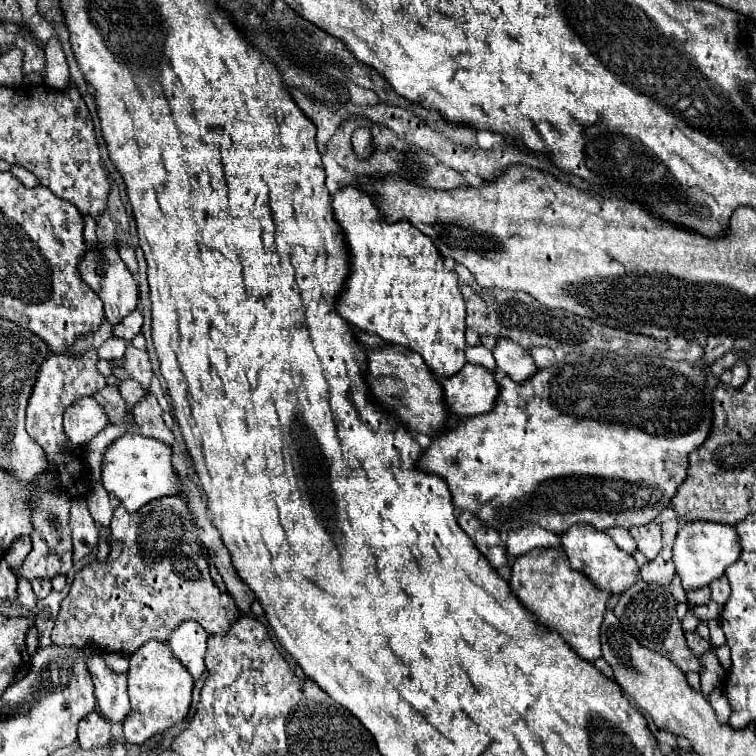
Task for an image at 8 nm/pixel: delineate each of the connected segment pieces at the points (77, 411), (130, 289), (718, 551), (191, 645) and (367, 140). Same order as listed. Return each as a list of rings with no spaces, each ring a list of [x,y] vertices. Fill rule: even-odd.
[[[91,396],[79,398],[65,410],[65,430],[75,446],[83,446],[109,424],[107,412]]]
[[[97,242],[97,252],[87,252],[87,256],[83,258],[83,264],[79,266],[79,272],[83,274],[83,280],[91,286],[91,290],[103,300],[105,306],[105,320],[109,324],[119,324],[123,322],[123,318],[127,314],[131,314],[137,304],[139,304],[139,290],[137,290],[137,282],[131,276],[131,272],[127,270],[125,262],[119,258],[117,250],[111,246],[103,246],[101,242]]]
[[[687,522],[677,532],[673,546],[673,564],[675,574],[681,578],[685,592],[709,586],[717,578],[721,578],[725,568],[731,566],[737,558],[739,558],[739,540],[733,526],[723,526],[715,522]]]
[[[193,620],[183,622],[167,642],[173,654],[183,662],[183,666],[191,672],[195,680],[199,680],[201,674],[205,672],[205,662],[203,662],[207,650],[205,642],[207,642],[207,632]]]
[[[355,130],[351,142],[359,158],[367,158],[371,154],[371,134],[367,130]]]

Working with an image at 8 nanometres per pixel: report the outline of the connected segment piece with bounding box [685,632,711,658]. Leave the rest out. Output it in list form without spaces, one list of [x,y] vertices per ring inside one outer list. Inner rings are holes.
[[[687,632],[687,634],[685,634],[685,640],[687,640],[689,650],[691,650],[697,658],[701,658],[707,650],[711,650],[711,644],[705,642],[705,640],[701,640],[697,632]]]

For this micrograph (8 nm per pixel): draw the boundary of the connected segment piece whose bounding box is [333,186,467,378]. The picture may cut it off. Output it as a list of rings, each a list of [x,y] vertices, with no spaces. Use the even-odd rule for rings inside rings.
[[[343,186],[333,198],[333,212],[349,250],[349,276],[335,300],[337,314],[351,326],[377,334],[389,344],[401,344],[421,354],[435,378],[449,378],[457,374],[465,364],[465,302],[457,288],[457,274],[445,270],[443,258],[435,250],[431,238],[411,226],[407,220],[387,224],[369,194],[363,194],[355,186]]]

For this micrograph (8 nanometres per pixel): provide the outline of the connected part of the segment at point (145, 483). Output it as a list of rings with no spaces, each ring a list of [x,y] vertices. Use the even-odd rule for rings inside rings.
[[[125,434],[113,442],[103,458],[103,486],[109,494],[117,496],[127,512],[135,512],[151,500],[163,496],[177,496],[183,492],[177,468],[173,466],[173,448],[155,438],[141,434]]]

